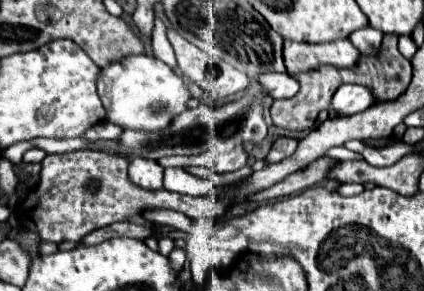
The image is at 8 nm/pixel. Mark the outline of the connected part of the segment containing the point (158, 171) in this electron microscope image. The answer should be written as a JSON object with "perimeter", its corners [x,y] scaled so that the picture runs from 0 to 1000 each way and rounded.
{"perimeter":[[[311,543],[302,570],[302,612],[340,653],[382,653],[382,591],[387,577],[373,557],[344,543]]]}

